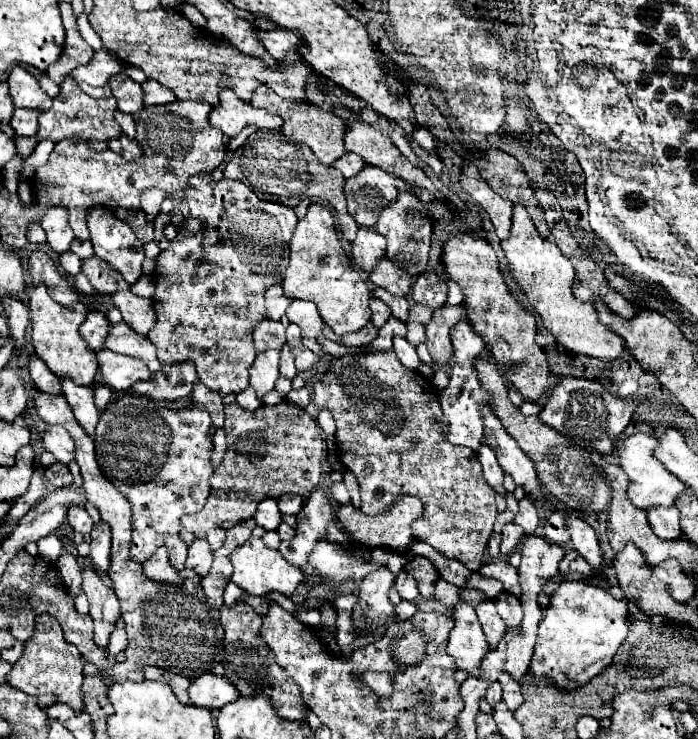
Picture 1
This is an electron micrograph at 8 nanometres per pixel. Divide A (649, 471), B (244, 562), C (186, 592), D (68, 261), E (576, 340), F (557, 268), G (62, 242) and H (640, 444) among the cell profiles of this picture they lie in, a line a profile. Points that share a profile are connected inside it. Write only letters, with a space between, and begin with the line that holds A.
A H
B
C
D
E F
G

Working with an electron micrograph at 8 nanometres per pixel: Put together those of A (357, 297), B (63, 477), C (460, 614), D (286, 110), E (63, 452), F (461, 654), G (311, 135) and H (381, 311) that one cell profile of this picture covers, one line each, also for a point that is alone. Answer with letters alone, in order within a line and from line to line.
A
B
C F
D G
E
H

